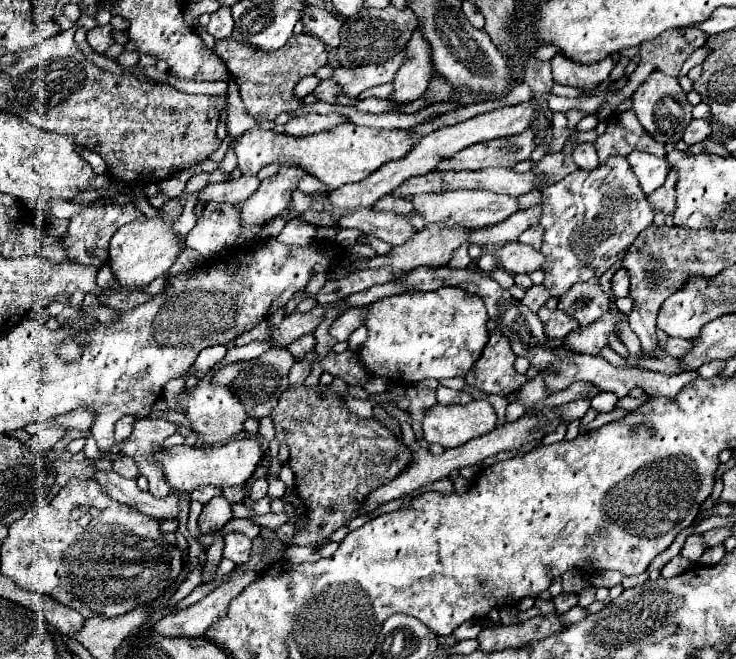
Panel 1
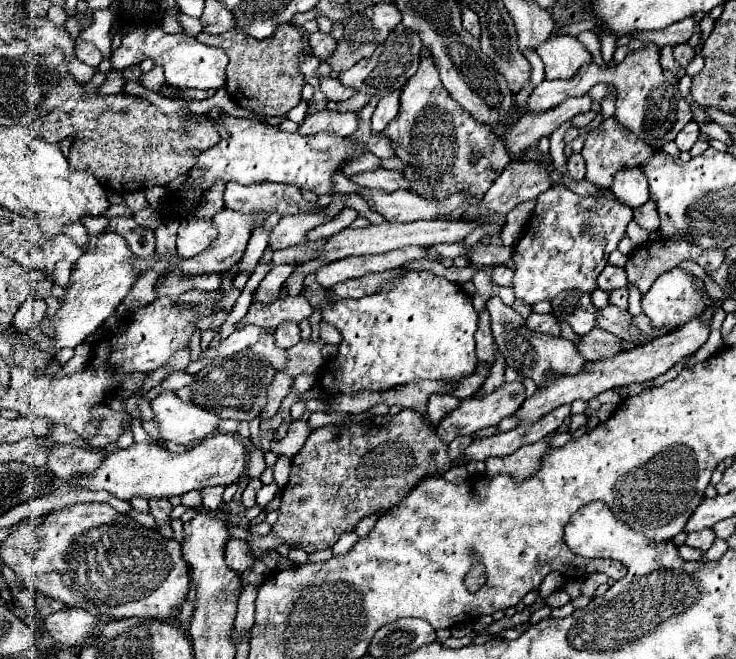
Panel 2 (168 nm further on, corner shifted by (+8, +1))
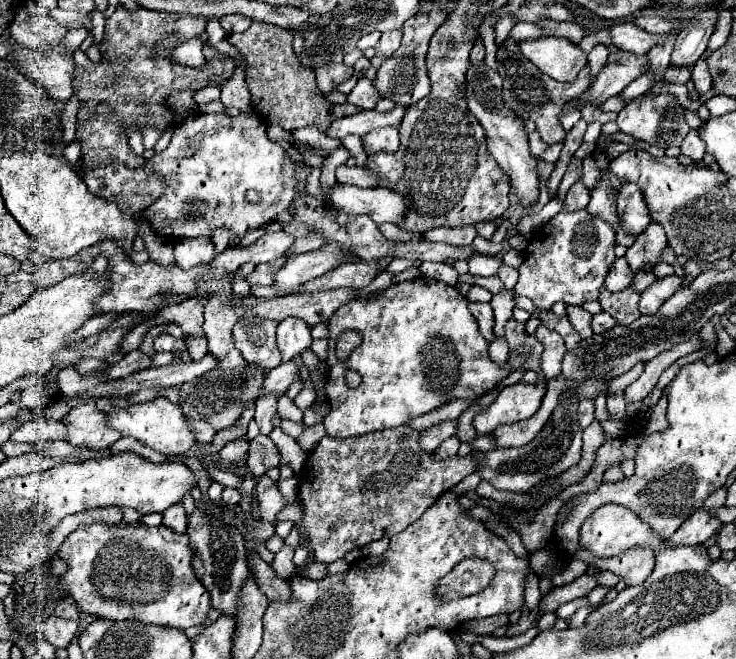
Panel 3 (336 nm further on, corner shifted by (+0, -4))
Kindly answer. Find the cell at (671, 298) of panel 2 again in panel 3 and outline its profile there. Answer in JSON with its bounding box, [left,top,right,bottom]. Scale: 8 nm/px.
[639,274,681,315]

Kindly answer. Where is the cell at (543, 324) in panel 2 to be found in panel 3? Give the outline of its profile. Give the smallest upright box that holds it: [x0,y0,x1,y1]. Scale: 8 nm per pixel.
[535,326,567,380]

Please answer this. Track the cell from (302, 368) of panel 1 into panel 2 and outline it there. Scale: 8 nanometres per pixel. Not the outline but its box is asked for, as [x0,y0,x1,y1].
[261,373,293,417]

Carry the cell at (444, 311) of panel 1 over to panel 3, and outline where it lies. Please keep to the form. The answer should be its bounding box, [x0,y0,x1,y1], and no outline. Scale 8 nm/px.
[323,278,511,438]

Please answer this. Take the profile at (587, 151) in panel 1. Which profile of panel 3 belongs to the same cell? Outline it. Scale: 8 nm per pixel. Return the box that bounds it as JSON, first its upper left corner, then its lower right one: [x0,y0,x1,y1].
[563,182,589,212]

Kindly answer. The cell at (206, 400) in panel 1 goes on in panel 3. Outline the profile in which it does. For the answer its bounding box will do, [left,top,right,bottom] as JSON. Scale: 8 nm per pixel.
[105,398,195,454]

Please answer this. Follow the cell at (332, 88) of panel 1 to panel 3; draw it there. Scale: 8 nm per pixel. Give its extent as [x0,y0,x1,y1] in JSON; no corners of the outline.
[347,78,381,110]

